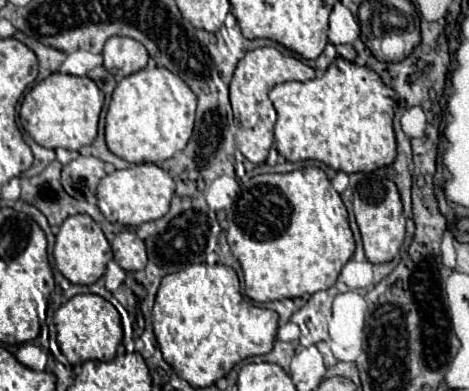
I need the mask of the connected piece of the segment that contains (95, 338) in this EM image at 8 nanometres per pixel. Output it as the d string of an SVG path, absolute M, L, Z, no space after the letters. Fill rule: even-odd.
M93 293L71 297L67 303L63 303L57 309L52 322L56 327L57 343L61 347L61 353L67 358L69 366L85 363L89 359L111 361L117 353L117 345L123 339L119 311L107 299Z

